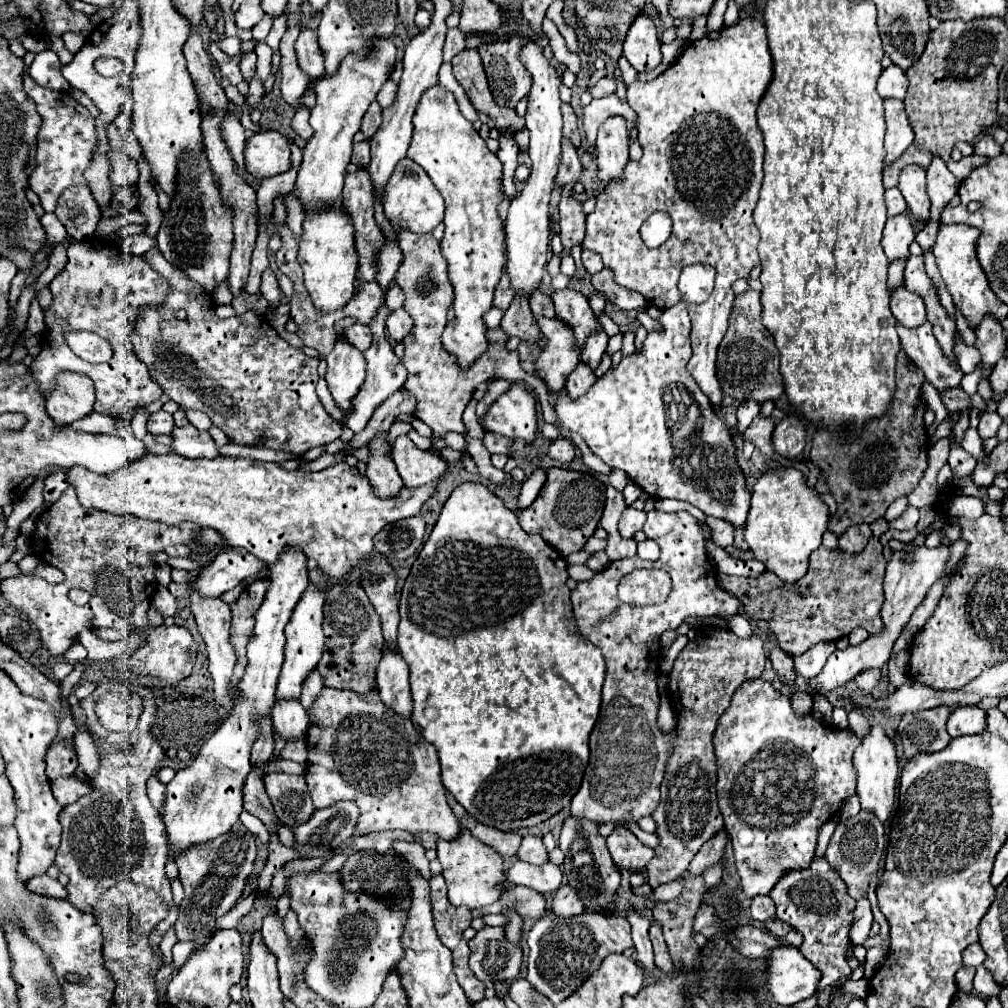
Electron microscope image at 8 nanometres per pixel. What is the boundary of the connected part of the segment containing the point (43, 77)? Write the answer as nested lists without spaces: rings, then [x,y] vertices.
[[[43,50],[35,56],[31,68],[27,70],[27,74],[43,88],[49,88],[49,90],[63,90],[63,92],[69,92],[69,84],[67,80],[63,80],[61,72],[61,62],[57,58],[57,54],[53,50]]]

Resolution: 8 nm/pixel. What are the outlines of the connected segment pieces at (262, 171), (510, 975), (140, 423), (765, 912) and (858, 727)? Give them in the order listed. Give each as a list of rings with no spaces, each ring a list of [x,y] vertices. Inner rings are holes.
[[[259,132],[253,138],[247,140],[245,146],[245,164],[247,164],[247,172],[259,180],[263,178],[271,178],[277,174],[283,174],[291,168],[291,144],[289,140],[279,134],[279,132]]]
[[[485,926],[477,932],[473,940],[469,940],[471,958],[469,968],[481,980],[501,980],[513,982],[519,976],[523,962],[523,948],[511,944],[505,938],[503,928]]]
[[[139,409],[135,412],[131,420],[131,428],[136,438],[142,440],[147,434],[147,422],[149,419],[150,413]]]
[[[755,896],[751,902],[751,916],[755,920],[773,920],[775,918],[775,904],[769,896]]]
[[[853,708],[853,710],[849,710],[847,716],[849,716],[849,726],[851,726],[859,736],[863,736],[863,734],[867,732],[867,728],[871,726],[869,720],[867,720],[867,716],[861,712],[861,708]]]

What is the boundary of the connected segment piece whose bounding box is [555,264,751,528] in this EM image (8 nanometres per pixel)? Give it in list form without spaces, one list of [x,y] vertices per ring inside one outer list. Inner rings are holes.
[[[693,264],[683,268],[679,278],[683,302],[663,310],[663,316],[659,318],[663,330],[649,332],[641,352],[623,356],[621,364],[615,370],[609,370],[603,378],[599,378],[591,386],[591,390],[579,400],[567,400],[567,394],[561,394],[557,398],[555,412],[563,428],[581,434],[595,456],[599,456],[607,466],[623,470],[633,480],[633,484],[637,484],[649,496],[657,500],[685,500],[703,510],[707,516],[721,518],[733,528],[745,528],[747,512],[751,508],[751,490],[747,488],[743,470],[737,464],[733,432],[715,414],[713,404],[701,392],[701,388],[687,370],[687,362],[691,358],[691,322],[687,314],[687,304],[701,304],[703,300],[707,300],[713,290],[713,280],[715,268],[707,264]]]

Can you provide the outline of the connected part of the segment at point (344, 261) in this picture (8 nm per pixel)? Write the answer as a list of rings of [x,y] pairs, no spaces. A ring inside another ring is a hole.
[[[341,206],[317,208],[311,212],[305,212],[297,260],[303,268],[309,296],[315,308],[319,310],[343,308],[355,292],[355,270],[359,264],[359,256],[355,250],[353,234],[355,234],[355,228],[351,224],[351,218]]]

